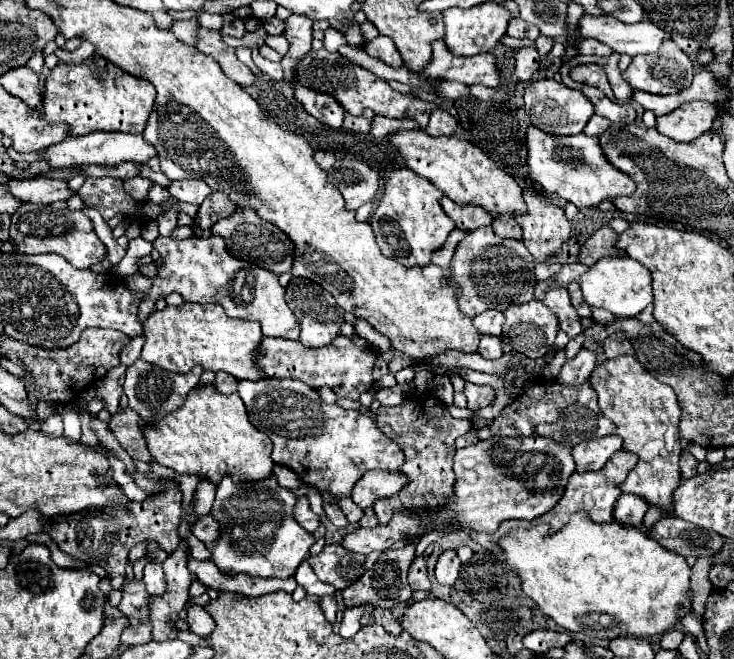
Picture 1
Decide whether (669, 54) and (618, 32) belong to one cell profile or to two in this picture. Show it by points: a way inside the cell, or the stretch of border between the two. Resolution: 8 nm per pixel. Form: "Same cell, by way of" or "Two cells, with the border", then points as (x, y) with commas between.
Two cells, with the border (632, 58), (636, 58), (637, 56), (650, 56), (652, 53), (657, 53), (662, 48), (662, 45), (667, 40), (670, 40)

